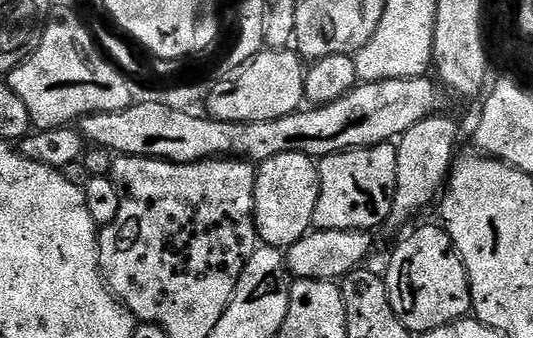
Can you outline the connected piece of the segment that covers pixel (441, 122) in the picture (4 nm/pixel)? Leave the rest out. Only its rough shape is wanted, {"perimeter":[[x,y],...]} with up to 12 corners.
{"perimeter":[[446,114],[397,140],[390,226],[440,198],[457,158]]}

